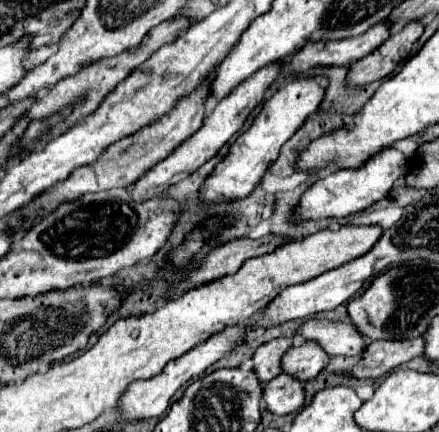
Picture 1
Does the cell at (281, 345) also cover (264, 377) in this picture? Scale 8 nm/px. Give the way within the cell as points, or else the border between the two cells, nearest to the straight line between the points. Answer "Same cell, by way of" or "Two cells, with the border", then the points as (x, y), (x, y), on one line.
Same cell, by way of (262, 370)

